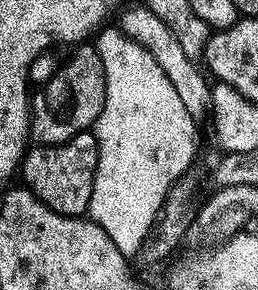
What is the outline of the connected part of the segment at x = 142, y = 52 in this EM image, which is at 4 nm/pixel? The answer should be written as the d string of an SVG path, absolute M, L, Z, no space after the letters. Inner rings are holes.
M108 25L103 28L95 36L94 46L98 57L102 57L102 67L106 69L106 105L102 109L102 113L96 118L96 126L94 134L98 141L98 169L94 173L94 189L90 193L90 205L88 206L87 218L107 233L110 241L114 241L114 245L118 245L118 249L123 255L132 257L136 251L139 252L144 246L145 239L148 238L153 227L158 222L160 206L164 203L166 193L172 188L172 182L178 178L182 172L187 171L193 166L196 155L196 131L198 125L191 119L190 113L186 111L182 100L178 97L177 90L170 83L170 77L166 77L162 66L154 59L154 57L143 47L142 44L135 43L130 36L125 35L119 26Z

